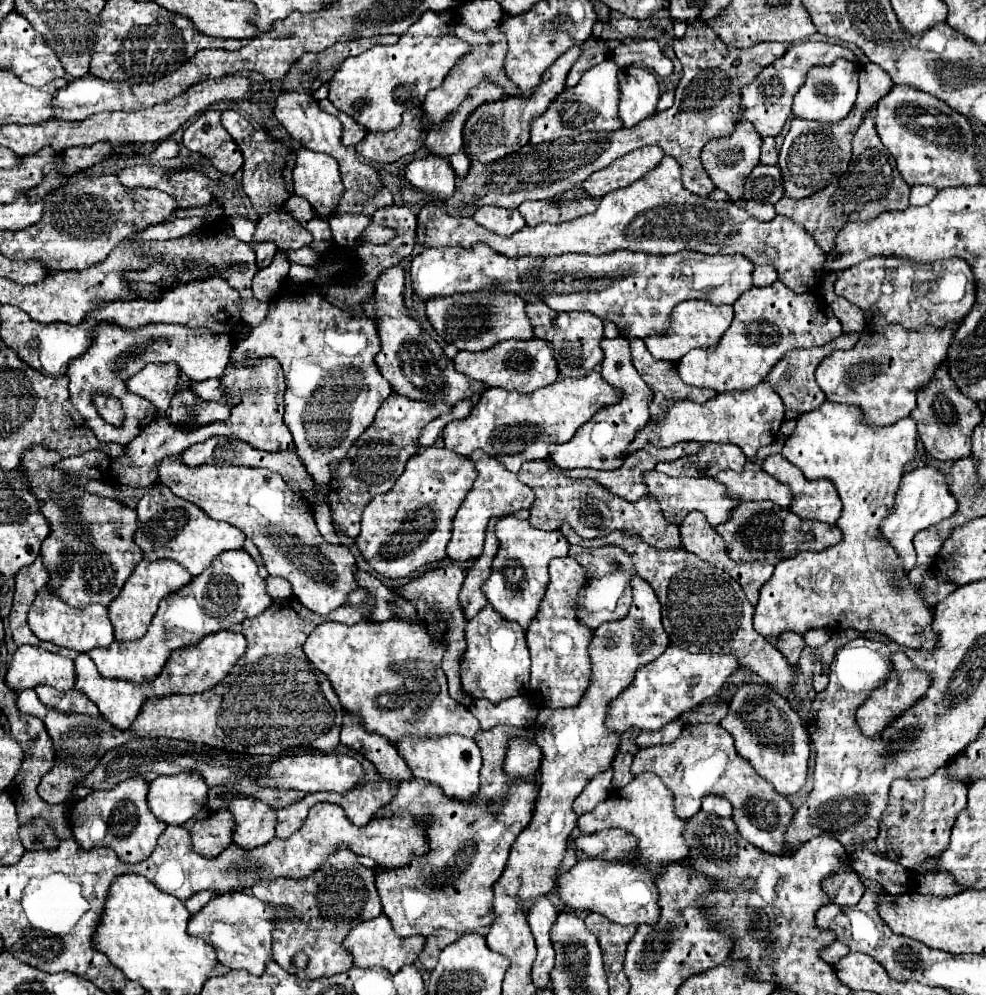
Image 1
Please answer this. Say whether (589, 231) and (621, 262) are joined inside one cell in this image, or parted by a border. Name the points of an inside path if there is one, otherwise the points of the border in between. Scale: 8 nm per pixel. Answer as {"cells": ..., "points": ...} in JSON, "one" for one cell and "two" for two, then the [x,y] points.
{"cells":"two","points":[[541,257],[561,257],[563,254],[570,253],[600,256],[616,253],[619,250],[630,250],[634,253],[652,255],[675,254]]}

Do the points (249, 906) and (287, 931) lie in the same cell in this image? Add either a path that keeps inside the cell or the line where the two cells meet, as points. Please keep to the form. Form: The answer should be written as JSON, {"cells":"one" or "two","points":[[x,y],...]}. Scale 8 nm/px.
{"cells":"two","points":[[251,892],[263,902],[280,905],[280,907],[293,907],[294,911],[296,911],[297,921],[281,920],[273,934],[274,961]]}

